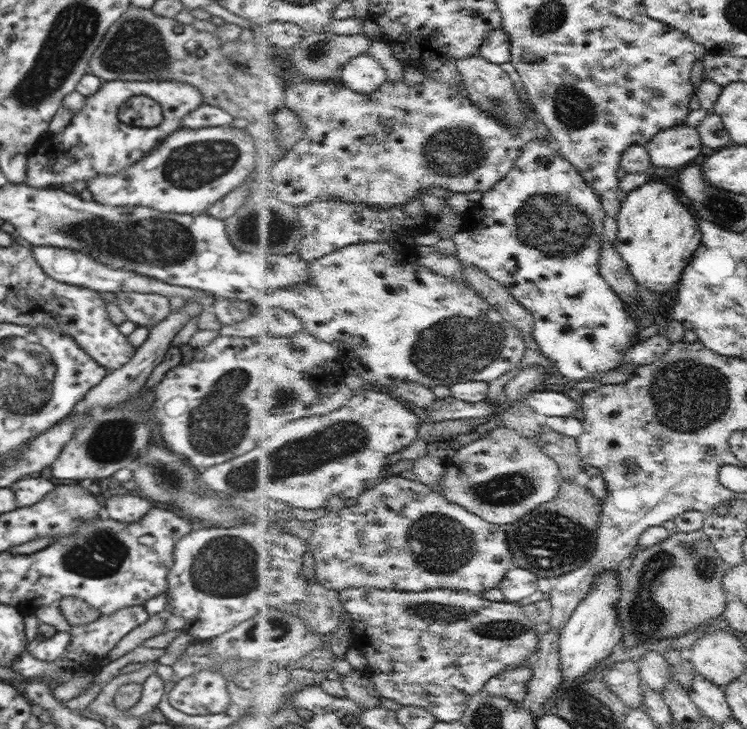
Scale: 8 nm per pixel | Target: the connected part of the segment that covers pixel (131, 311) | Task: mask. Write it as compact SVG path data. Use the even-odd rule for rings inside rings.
M118 292L114 294L114 302L124 312L127 320L150 328L171 313L170 300L159 294Z

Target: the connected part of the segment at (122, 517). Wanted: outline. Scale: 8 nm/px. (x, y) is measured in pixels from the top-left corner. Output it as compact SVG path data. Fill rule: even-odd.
M106 492L105 517L120 523L133 524L139 522L152 508L148 499L126 495L109 495Z

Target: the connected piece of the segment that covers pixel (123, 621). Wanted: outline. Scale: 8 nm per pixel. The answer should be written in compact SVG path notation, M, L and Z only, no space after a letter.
M143 605L130 606L119 610L110 616L100 616L90 624L84 626L72 626L70 644L66 646L66 654L58 660L52 662L38 661L30 651L25 650L14 663L12 670L16 674L20 674L24 679L28 678L48 678L52 683L52 688L57 688L58 684L66 682L66 679L74 677L74 675L82 675L86 671L90 671L92 667L100 665L100 659L107 655L130 631L134 630L140 624L144 624L150 618L148 611Z

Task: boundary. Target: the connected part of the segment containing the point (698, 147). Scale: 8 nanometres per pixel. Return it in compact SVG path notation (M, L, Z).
M690 123L658 133L647 147L655 166L680 170L682 166L686 168L700 161L706 154L700 128Z

